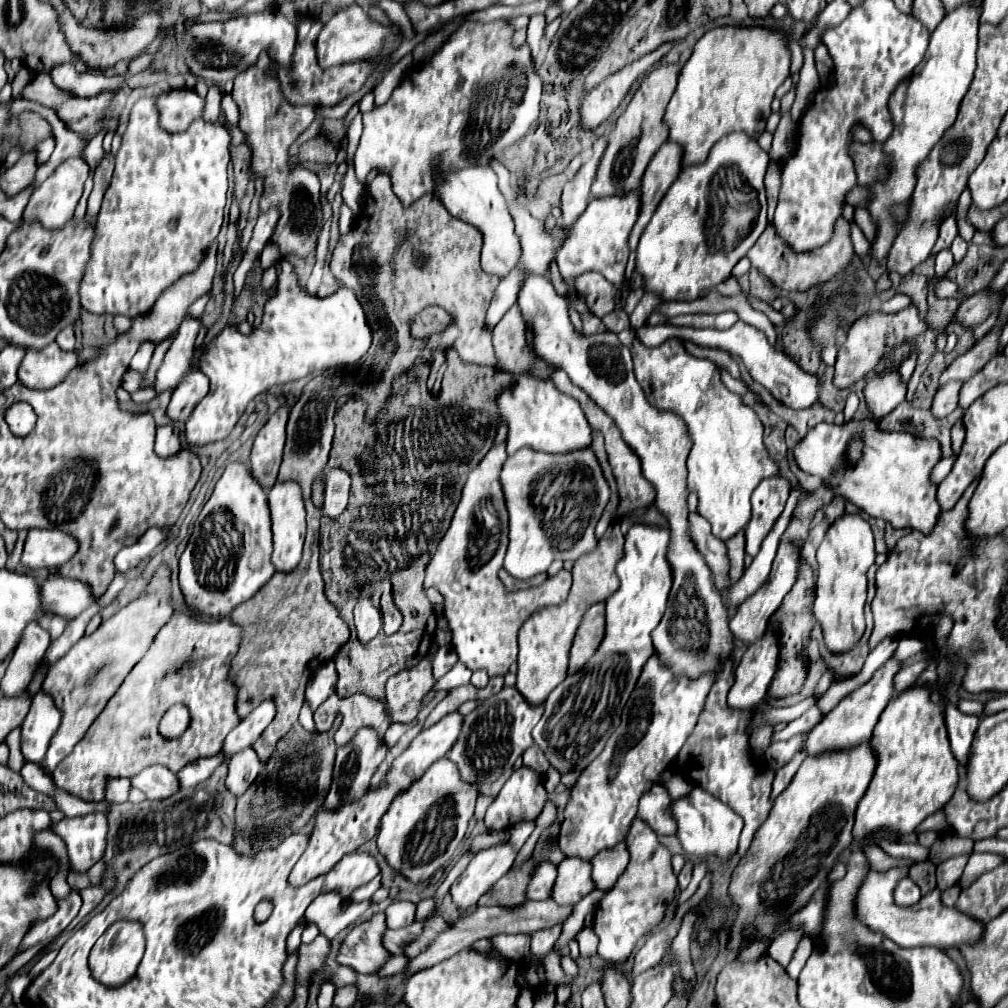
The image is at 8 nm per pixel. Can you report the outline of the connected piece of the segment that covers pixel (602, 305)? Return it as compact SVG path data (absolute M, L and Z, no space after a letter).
M586 273L584 275L584 285L580 281L582 281L582 277L576 279L576 289L586 291L586 295L588 295L588 309L596 317L602 319L604 315L614 311L614 307L616 307L616 303L614 303L616 287L614 285L608 285L608 281L600 273Z

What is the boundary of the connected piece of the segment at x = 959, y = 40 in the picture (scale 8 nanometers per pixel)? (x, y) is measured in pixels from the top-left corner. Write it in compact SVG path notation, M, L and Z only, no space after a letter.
M960 5L946 13L944 21L936 27L936 31L930 37L930 45L926 51L926 57L922 65L914 71L910 79L906 79L898 89L894 91L890 99L890 113L894 119L894 133L884 143L884 151L892 159L890 175L886 183L878 183L872 189L874 201L870 203L870 215L874 217L880 231L876 235L876 241L872 243L872 257L876 261L882 261L888 255L888 249L892 247L896 239L896 223L890 215L890 209L894 203L906 203L912 197L916 177L914 169L920 165L930 149L940 141L942 133L954 123L958 105L962 97L966 95L972 75L976 69L976 49L978 49L978 23L980 23L982 5Z

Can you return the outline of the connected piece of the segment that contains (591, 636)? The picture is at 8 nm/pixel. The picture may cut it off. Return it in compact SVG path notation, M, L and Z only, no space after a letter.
M596 603L584 613L580 621L580 627L576 631L570 649L568 673L576 673L578 669L582 669L582 665L594 655L598 641L602 641L602 633L604 633L604 603Z

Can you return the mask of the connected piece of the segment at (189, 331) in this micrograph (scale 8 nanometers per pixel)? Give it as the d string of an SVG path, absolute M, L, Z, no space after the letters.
M186 317L182 321L178 335L172 341L168 353L164 355L162 367L158 371L158 379L156 379L156 385L154 385L156 393L172 391L174 385L178 385L178 381L182 379L182 375L192 369L194 341L198 337L200 325L202 325L200 319L194 319L194 317Z

